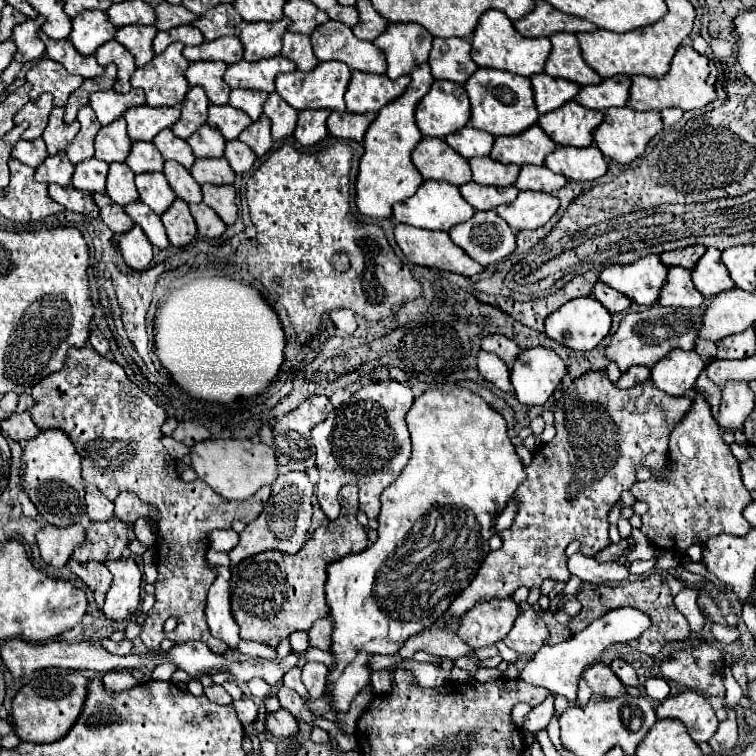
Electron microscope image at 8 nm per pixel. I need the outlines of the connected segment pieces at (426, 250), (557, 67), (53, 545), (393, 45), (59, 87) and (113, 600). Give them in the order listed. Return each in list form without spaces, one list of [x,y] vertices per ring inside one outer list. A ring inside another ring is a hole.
[[[396,224],[394,234],[400,250],[412,264],[448,270],[462,276],[474,276],[484,272],[484,266],[480,266],[462,248],[458,248],[450,240],[448,232],[422,230],[408,224]]]
[[[558,32],[550,36],[552,52],[546,62],[546,74],[554,78],[564,78],[580,86],[600,84],[602,78],[584,62],[578,38],[568,32]]]
[[[46,524],[36,534],[36,542],[42,560],[54,568],[60,568],[68,562],[72,550],[84,542],[84,528],[80,524],[72,524],[70,528],[54,528],[52,524]]]
[[[388,24],[386,34],[380,34],[372,44],[386,56],[386,76],[396,80],[408,74],[416,64],[428,62],[432,36],[420,24]]]
[[[42,58],[28,70],[26,80],[32,84],[32,100],[36,100],[44,92],[50,92],[54,96],[54,106],[64,106],[68,102],[68,96],[82,84],[84,78],[78,74],[68,74],[62,64],[50,58]]]
[[[134,558],[106,560],[104,564],[112,572],[112,584],[106,592],[102,612],[106,614],[106,618],[120,622],[130,618],[140,604],[142,572]]]

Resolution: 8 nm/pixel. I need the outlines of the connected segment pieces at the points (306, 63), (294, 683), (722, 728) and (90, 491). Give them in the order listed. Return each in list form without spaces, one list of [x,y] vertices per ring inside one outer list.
[[[286,32],[282,42],[284,42],[282,56],[294,60],[300,72],[310,72],[312,68],[318,66],[318,60],[316,60],[316,56],[312,52],[312,44],[310,44],[308,36]]]
[[[296,666],[294,670],[290,670],[290,672],[286,672],[286,676],[284,676],[284,686],[290,686],[292,690],[296,690],[300,696],[302,696],[302,700],[306,700],[308,698],[308,692],[306,692],[306,688],[304,688],[304,684],[302,684],[302,680],[300,680],[300,668]]]
[[[733,710],[727,711],[727,720],[720,722],[718,732],[710,738],[710,746],[714,752],[724,754],[736,746],[736,736],[738,736],[738,726],[736,726],[736,713]]]
[[[94,486],[86,488],[86,506],[90,520],[108,520],[114,510],[114,504],[106,500],[106,496],[102,496],[102,492],[98,492]]]

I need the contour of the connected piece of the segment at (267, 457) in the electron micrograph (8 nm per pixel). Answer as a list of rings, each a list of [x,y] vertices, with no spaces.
[[[204,440],[190,448],[190,466],[216,494],[226,500],[246,500],[258,488],[272,484],[278,476],[276,456],[262,442],[250,440]]]

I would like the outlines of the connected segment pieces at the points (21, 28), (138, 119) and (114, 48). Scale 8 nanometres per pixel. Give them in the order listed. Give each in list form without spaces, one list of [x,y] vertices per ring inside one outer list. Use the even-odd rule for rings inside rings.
[[[38,16],[34,20],[26,20],[24,24],[18,24],[18,28],[14,28],[12,40],[18,46],[18,52],[14,54],[14,60],[18,62],[32,62],[38,60],[44,54],[44,42],[38,36],[38,30],[44,24],[44,16]]]
[[[136,106],[124,112],[124,118],[128,122],[128,136],[130,140],[144,140],[152,142],[152,138],[164,130],[170,128],[180,118],[180,106],[172,108],[152,108],[152,106]]]
[[[110,40],[106,44],[102,44],[98,50],[96,50],[96,60],[100,66],[108,66],[108,64],[116,64],[117,78],[113,89],[119,93],[127,93],[132,90],[130,86],[130,76],[132,72],[136,70],[136,64],[134,64],[134,56],[116,40]]]

